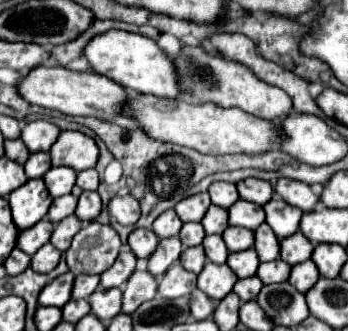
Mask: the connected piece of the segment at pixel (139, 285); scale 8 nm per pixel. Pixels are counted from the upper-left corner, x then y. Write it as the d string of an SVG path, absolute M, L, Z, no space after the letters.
M138 259L131 278L127 280L123 288L123 312L133 314L143 302L155 298L157 294L157 282L147 272L147 259Z

